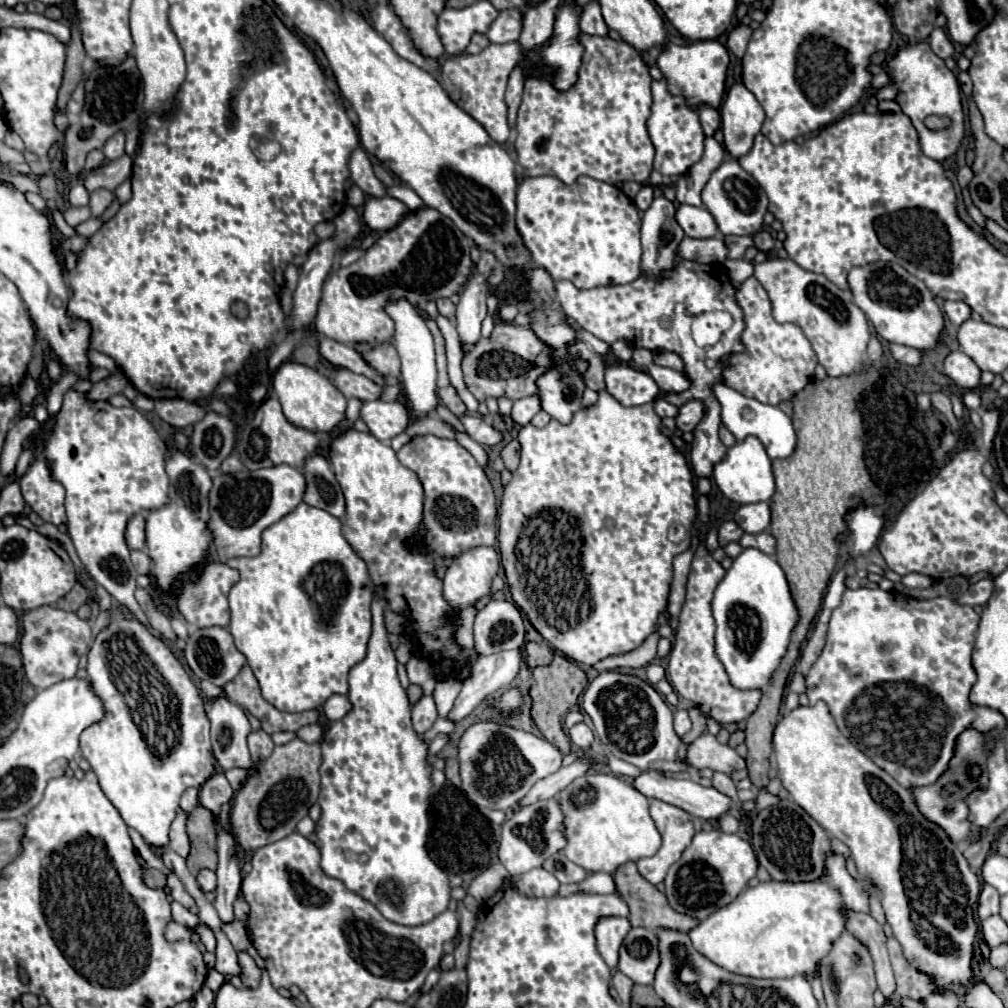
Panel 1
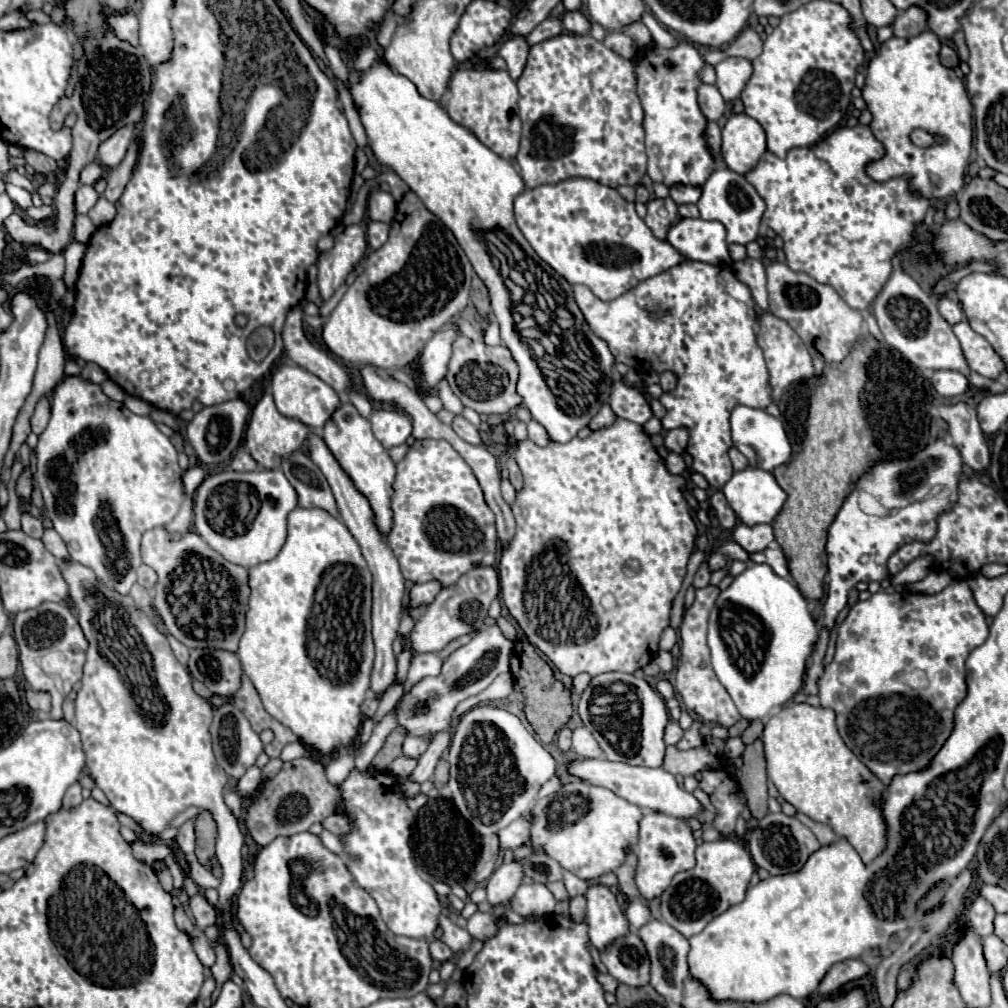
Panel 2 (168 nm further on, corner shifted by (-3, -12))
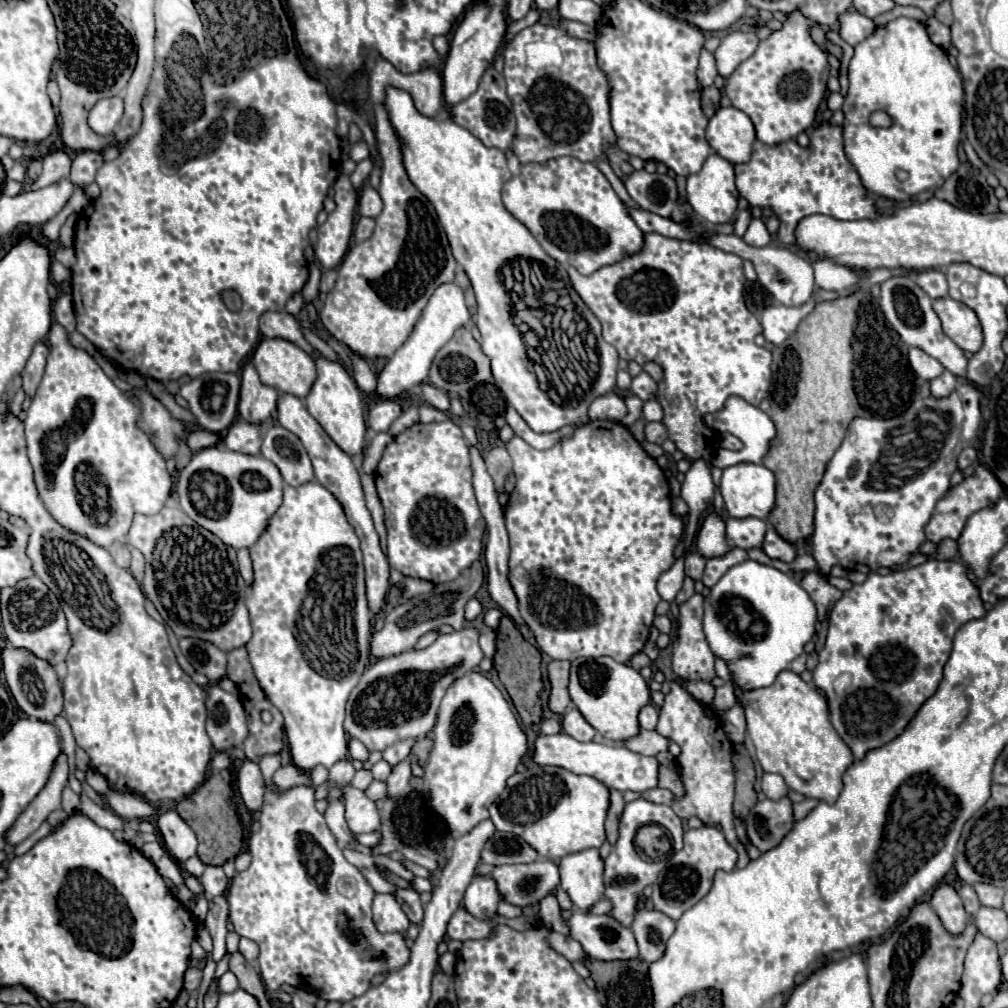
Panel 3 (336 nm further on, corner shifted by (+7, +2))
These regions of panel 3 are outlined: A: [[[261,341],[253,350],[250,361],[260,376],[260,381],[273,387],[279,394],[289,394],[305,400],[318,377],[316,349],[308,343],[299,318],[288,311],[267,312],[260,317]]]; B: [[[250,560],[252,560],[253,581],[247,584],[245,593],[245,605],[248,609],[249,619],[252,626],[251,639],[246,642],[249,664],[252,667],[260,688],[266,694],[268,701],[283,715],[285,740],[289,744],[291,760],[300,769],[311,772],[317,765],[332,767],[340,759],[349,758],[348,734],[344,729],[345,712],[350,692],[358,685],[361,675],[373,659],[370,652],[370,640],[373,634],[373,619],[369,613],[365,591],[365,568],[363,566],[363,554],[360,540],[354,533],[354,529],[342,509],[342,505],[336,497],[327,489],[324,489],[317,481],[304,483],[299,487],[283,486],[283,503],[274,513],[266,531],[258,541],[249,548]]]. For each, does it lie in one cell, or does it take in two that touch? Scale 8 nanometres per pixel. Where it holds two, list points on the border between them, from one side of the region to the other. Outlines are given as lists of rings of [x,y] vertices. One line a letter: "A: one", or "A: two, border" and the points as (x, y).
A: two, border (262, 337), (284, 338), (315, 356)
B: one

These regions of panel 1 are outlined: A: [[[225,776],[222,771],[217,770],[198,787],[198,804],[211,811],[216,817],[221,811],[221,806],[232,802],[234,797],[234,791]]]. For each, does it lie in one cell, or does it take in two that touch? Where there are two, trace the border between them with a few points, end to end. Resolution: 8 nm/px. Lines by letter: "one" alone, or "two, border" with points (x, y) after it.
A: one

